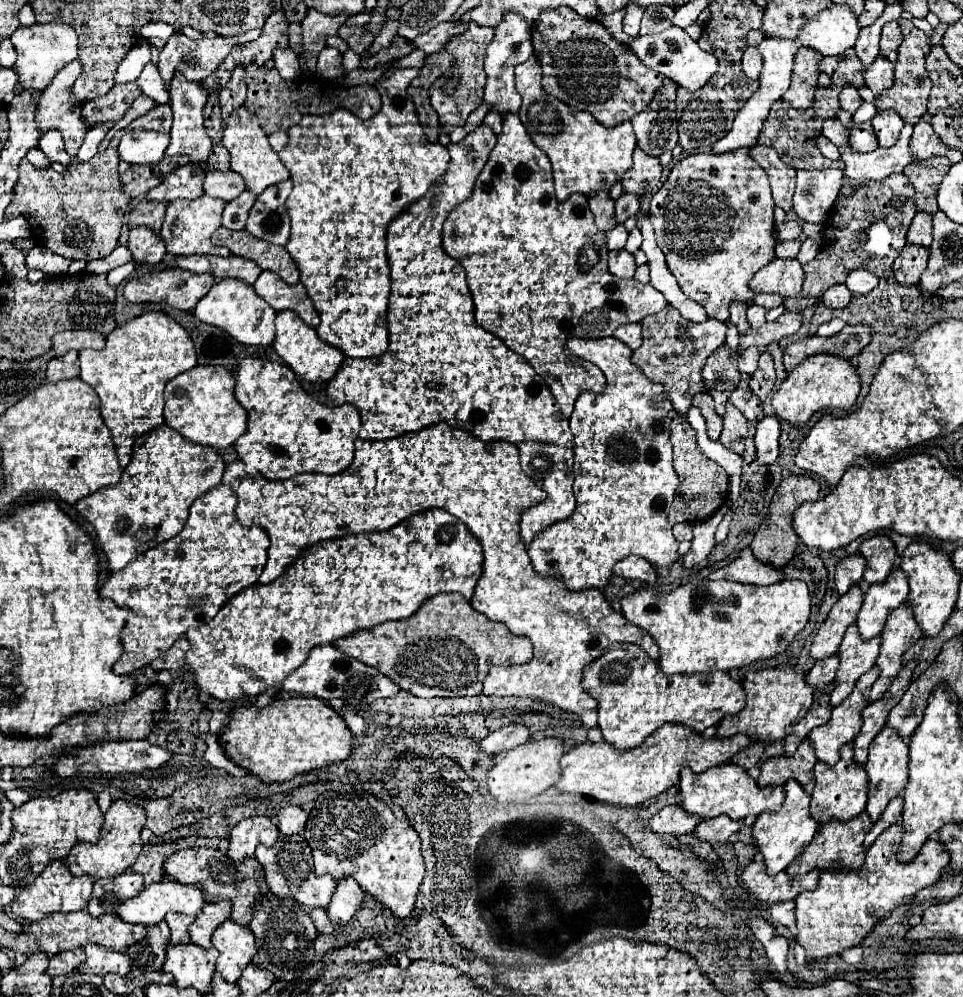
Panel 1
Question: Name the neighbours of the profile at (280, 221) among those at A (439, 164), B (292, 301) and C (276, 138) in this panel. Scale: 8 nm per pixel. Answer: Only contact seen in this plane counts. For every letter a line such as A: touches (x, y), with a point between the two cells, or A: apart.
A: touches (286, 211)
B: apart
C: apart

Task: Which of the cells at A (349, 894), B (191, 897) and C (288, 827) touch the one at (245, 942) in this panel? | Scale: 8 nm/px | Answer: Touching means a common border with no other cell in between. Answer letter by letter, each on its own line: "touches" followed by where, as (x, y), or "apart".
A: apart
B: apart
C: apart

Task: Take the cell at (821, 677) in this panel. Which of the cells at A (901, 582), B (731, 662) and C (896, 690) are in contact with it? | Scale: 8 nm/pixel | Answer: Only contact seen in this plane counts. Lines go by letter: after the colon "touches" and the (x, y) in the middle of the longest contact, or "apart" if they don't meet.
A: apart
B: apart
C: apart

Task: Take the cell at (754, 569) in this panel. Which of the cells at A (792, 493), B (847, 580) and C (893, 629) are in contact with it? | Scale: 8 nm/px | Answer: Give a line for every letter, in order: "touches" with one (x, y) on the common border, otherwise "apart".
A: touches (763, 561)
B: apart
C: apart

